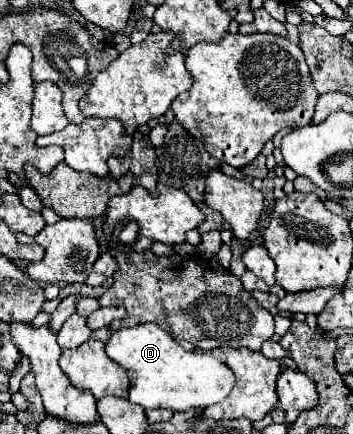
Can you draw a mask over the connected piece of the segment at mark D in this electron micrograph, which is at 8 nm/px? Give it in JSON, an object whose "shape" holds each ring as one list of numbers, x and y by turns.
{"shape":[[142,323,112,333,110,341,106,343,106,355,128,369,128,401,138,403,144,409,204,409,220,403,234,387,234,375,222,361,210,353,186,351,154,323]]}

